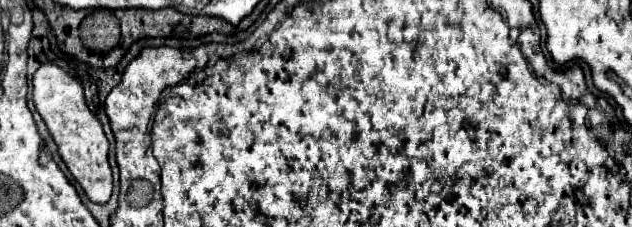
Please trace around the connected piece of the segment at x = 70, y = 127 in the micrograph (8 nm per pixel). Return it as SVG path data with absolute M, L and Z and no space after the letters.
M43 64L33 74L33 102L35 102L37 112L45 120L49 134L53 136L59 148L59 154L65 166L69 168L71 176L75 176L75 180L81 184L81 188L85 190L91 202L105 204L113 190L111 168L107 162L109 142L103 134L101 122L93 116L93 112L85 104L81 84L63 68L55 64Z

